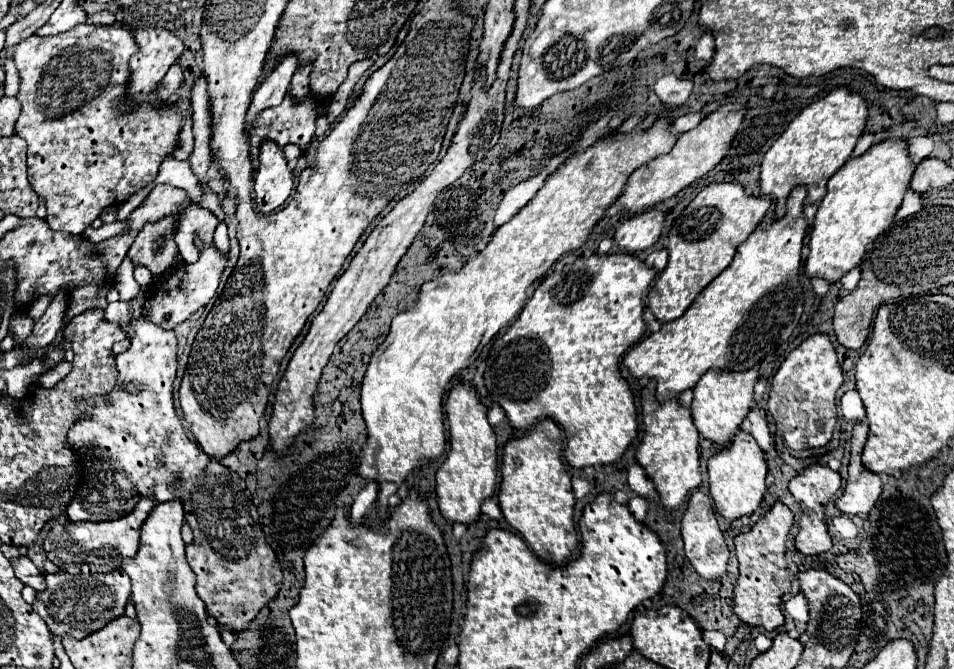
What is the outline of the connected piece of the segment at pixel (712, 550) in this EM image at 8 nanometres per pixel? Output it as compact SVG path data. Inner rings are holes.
M694 490L690 500L688 500L688 508L682 516L682 524L680 524L680 534L684 540L684 552L688 562L692 564L694 572L704 578L704 580L720 580L726 574L726 562L728 562L728 548L724 542L724 536L718 528L714 510L712 510L712 502L706 494Z

